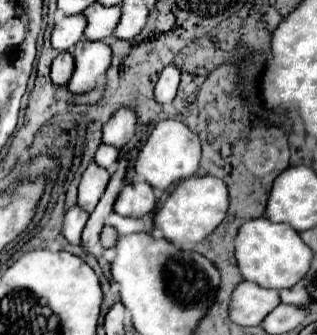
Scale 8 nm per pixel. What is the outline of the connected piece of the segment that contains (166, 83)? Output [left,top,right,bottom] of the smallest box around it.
[156,64,182,104]

